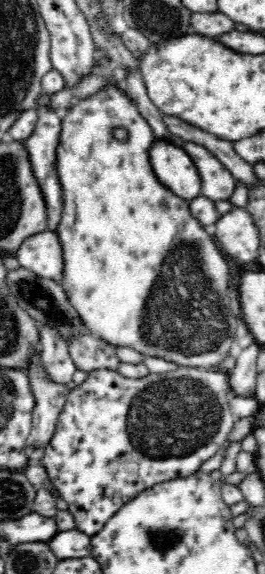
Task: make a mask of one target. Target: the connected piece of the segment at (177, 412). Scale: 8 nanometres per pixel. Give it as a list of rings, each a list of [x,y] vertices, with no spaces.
[[[179,366],[177,369],[169,371],[169,373],[149,373],[145,377],[139,377],[139,379],[129,379],[112,369],[95,369],[95,371],[87,372],[87,375],[84,382],[69,391],[65,408],[59,415],[59,421],[57,421],[55,435],[47,445],[43,457],[37,463],[45,468],[48,476],[47,483],[55,486],[60,496],[67,502],[68,511],[74,517],[75,528],[92,536],[108,522],[110,517],[113,517],[123,507],[124,503],[131,501],[139,493],[153,488],[153,485],[173,481],[173,479],[185,479],[185,477],[191,477],[193,473],[199,472],[202,463],[207,459],[211,459],[219,451],[220,447],[225,445],[237,425],[237,418],[232,413],[227,398],[228,392],[231,391],[228,374],[218,369],[206,370],[205,368]]]

